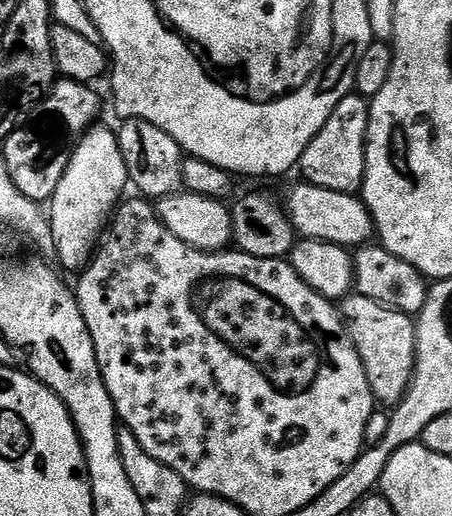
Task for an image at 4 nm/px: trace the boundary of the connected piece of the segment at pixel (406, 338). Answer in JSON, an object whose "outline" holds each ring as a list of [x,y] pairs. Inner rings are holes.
{"outline":[[[351,293],[341,300],[340,318],[350,342],[354,344],[354,352],[366,371],[366,380],[370,383],[370,392],[374,394],[375,400],[379,404],[397,405],[414,371],[415,320],[402,311],[384,307],[357,293]]]}

